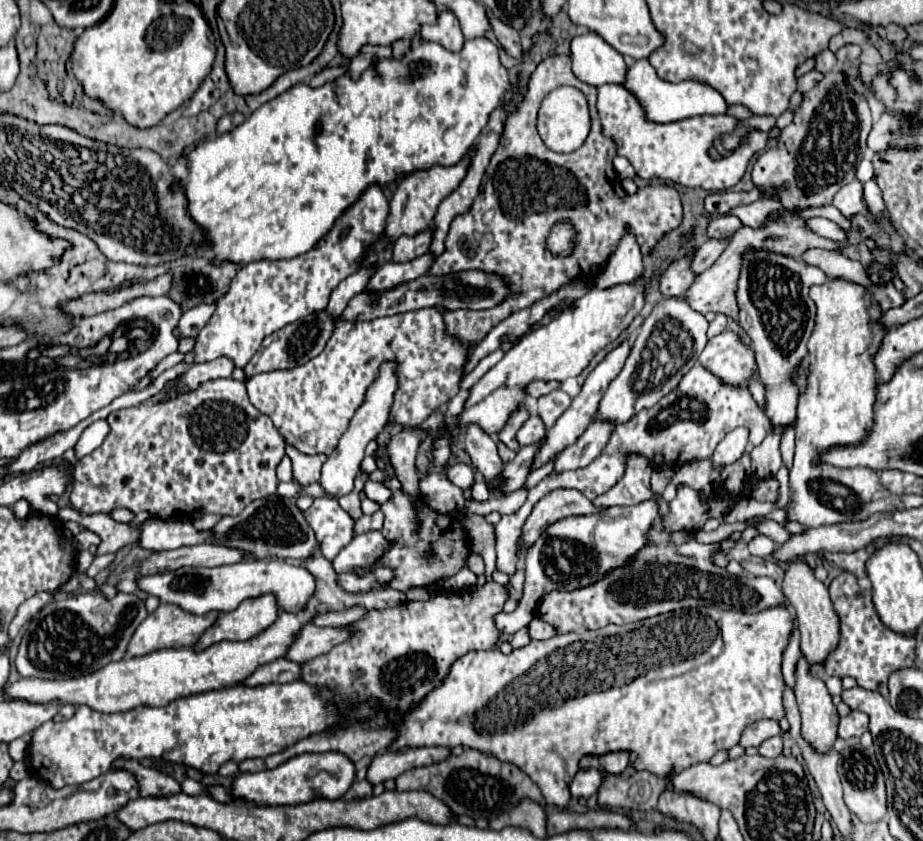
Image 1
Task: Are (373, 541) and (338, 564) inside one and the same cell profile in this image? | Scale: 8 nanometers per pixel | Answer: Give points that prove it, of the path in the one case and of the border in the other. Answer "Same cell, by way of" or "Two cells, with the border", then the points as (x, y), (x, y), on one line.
Same cell, by way of (351, 562)

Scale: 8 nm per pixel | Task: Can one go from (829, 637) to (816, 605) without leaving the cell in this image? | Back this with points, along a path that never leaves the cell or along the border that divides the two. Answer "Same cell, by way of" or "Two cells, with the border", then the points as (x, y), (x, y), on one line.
Same cell, by way of (822, 621)

